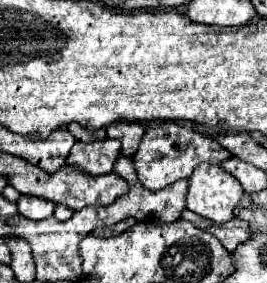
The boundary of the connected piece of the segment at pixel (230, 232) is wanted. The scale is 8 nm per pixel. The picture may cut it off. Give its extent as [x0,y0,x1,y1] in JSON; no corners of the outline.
[181,209,249,251]

